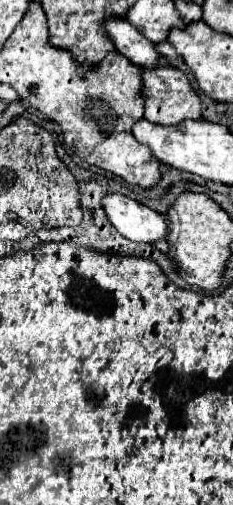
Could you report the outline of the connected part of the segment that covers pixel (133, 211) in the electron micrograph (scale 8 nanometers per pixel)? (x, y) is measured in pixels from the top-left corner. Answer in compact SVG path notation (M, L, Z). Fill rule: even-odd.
M105 194L101 198L107 220L129 240L153 244L163 240L167 234L167 222L161 214L147 208L145 204L123 196L123 194Z

